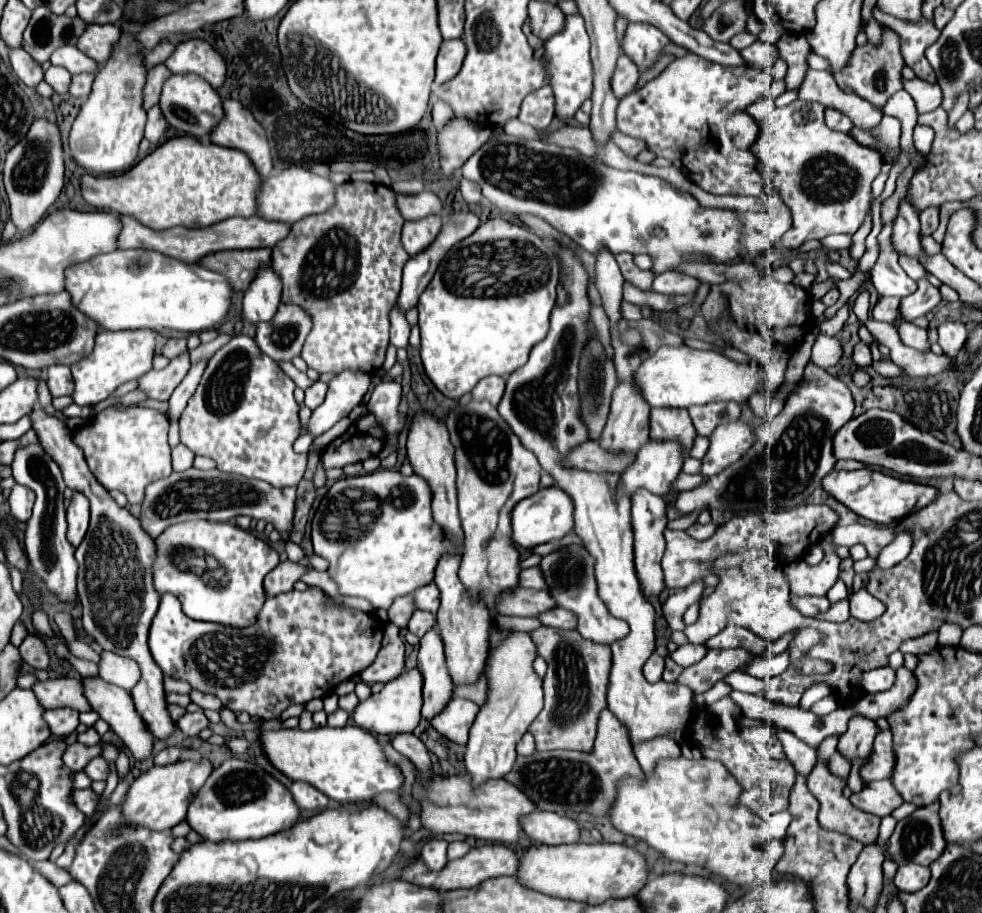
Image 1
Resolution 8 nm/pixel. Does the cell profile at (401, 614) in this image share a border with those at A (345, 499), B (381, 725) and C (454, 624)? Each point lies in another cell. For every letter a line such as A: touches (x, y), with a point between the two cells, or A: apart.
A: touches (399, 596)
B: apart
C: apart

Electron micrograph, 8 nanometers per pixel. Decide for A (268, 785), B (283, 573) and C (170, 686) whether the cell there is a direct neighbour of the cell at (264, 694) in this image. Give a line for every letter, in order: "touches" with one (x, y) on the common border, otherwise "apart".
A: apart
B: touches (280, 592)
C: touches (180, 678)

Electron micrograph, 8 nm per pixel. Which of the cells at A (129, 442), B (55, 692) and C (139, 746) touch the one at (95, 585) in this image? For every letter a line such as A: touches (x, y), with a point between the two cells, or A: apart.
A: touches (86, 463)
B: apart
C: touches (140, 715)

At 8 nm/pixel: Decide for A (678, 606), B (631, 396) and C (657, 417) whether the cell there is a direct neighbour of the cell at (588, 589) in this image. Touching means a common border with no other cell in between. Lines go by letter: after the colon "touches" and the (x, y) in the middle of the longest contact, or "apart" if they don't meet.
A: apart
B: apart
C: apart

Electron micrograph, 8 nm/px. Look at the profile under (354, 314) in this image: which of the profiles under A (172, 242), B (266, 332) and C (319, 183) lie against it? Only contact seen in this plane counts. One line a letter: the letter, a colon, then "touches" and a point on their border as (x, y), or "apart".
A: touches (284, 237)
B: touches (308, 314)
C: touches (319, 212)

